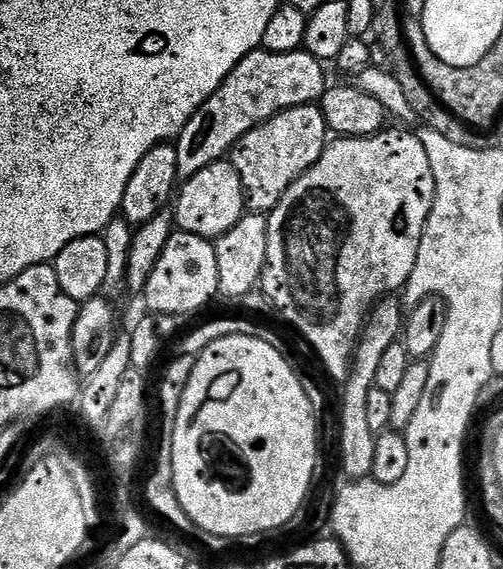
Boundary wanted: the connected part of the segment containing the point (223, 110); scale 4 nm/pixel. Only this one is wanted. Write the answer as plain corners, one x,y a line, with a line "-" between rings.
258,49
245,57
177,136
178,180
195,177
199,169
222,162
247,132
255,129
259,123
266,123
271,116
278,115
288,107
304,107
320,100
329,85
323,67
322,60
303,49
290,54

